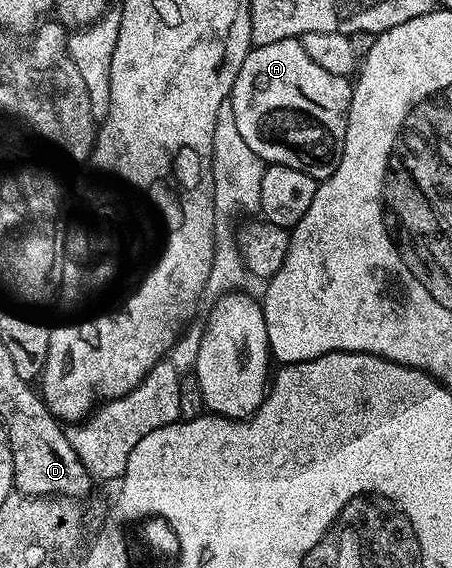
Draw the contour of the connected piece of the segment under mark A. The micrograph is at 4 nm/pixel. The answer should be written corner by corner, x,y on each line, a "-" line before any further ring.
296,38
252,47
251,52
245,58
245,62
241,62
241,70
237,74
237,82
233,82
233,90
231,91
229,102
233,106
233,118
237,118
237,130
241,130
241,138
245,138
245,142
253,150
253,154
260,156
267,164
293,166
293,170
301,170
318,182
320,180
328,180
333,174
333,170
337,170
337,166
343,157
347,115
351,109
352,87
352,81
348,77
329,74
329,70
324,70
322,66
317,66
317,62
313,62
313,58
309,58
309,54
305,54
305,46
302,39

